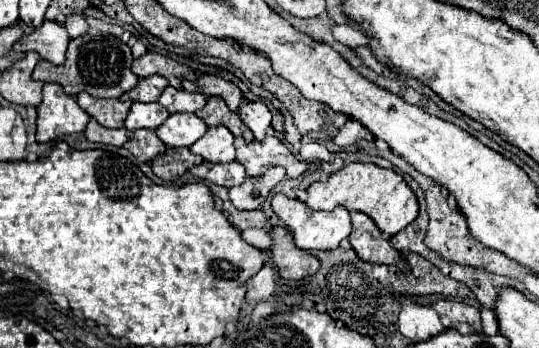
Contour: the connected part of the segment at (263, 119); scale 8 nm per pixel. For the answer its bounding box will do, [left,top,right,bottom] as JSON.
[238,102,272,142]

